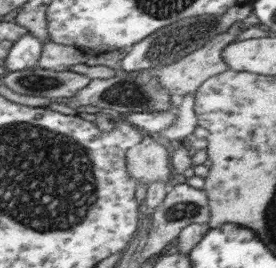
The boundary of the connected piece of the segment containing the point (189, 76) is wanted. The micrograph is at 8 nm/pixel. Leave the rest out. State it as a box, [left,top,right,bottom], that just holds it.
[153,23,240,100]

